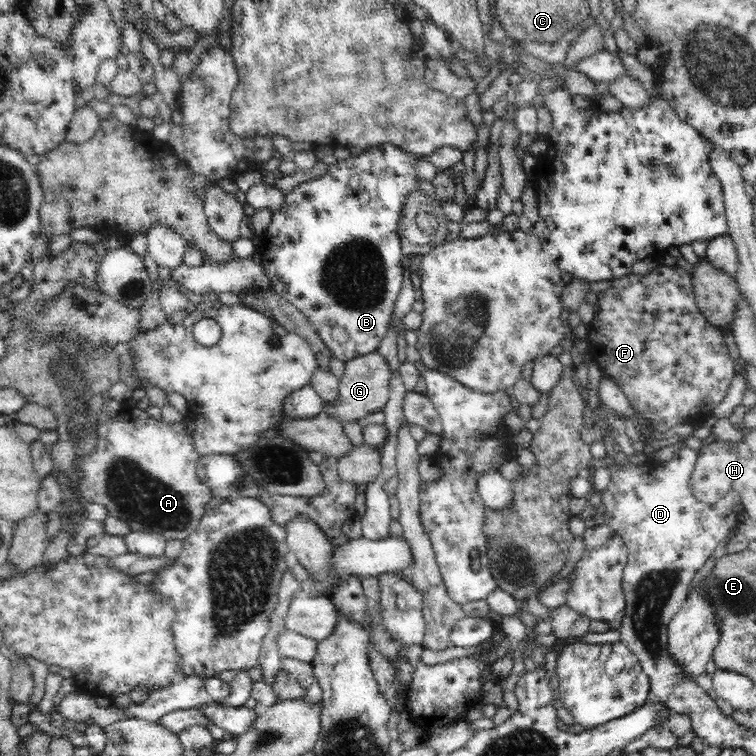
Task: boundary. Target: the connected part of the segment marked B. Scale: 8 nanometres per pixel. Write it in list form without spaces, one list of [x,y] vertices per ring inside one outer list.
[[[379,144],[375,147],[365,149],[359,155],[351,155],[345,160],[339,159],[336,163],[330,164],[328,172],[320,178],[304,181],[297,184],[293,189],[285,194],[285,199],[278,212],[273,213],[271,223],[268,228],[263,230],[263,234],[256,239],[256,253],[262,258],[261,265],[265,274],[271,281],[271,289],[274,290],[284,301],[292,304],[303,312],[306,319],[312,324],[321,340],[332,351],[332,356],[347,362],[359,356],[364,356],[369,352],[375,351],[380,346],[382,338],[389,330],[389,322],[394,311],[395,302],[402,289],[403,276],[405,270],[402,266],[402,241],[398,234],[398,224],[402,216],[402,208],[406,202],[406,196],[414,190],[418,190],[418,184],[422,179],[416,173],[416,162],[420,162],[420,155],[410,155],[404,150],[390,144]]]

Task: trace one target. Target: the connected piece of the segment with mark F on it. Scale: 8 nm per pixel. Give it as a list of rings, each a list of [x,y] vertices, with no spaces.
[[[659,263],[652,272],[648,272],[646,275],[631,273],[623,276],[623,278],[614,279],[612,280],[610,288],[599,294],[597,306],[600,307],[600,309],[588,326],[588,351],[592,354],[592,360],[595,360],[599,365],[603,376],[612,378],[612,380],[622,388],[622,392],[626,394],[626,398],[636,406],[634,410],[640,410],[640,412],[654,424],[654,430],[656,430],[654,434],[663,436],[664,430],[668,430],[668,428],[672,428],[672,426],[678,426],[678,424],[684,424],[685,426],[694,424],[698,418],[704,418],[712,408],[716,408],[726,397],[730,382],[732,382],[736,374],[734,361],[730,357],[726,342],[724,341],[725,332],[719,330],[719,328],[715,328],[715,326],[705,319],[704,314],[699,310],[695,302],[694,285],[692,285],[692,278],[688,270],[684,270],[684,268],[680,268],[678,265],[672,267]]]

